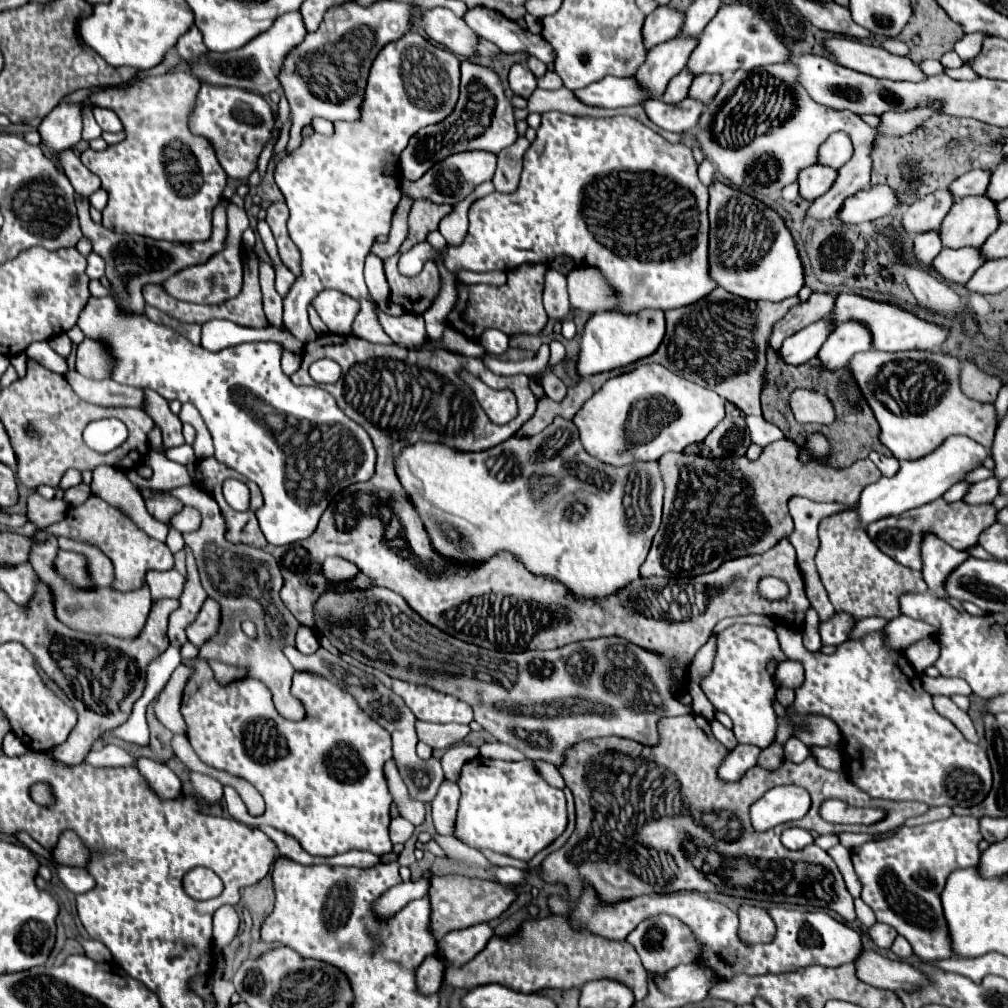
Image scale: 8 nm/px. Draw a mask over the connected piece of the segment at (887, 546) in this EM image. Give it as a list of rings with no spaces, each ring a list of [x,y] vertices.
[[[938,498],[934,502],[928,502],[926,506],[920,506],[918,510],[908,510],[906,514],[900,514],[898,518],[882,518],[882,522],[872,522],[868,526],[868,534],[874,540],[874,544],[900,562],[902,566],[908,566],[912,570],[922,570],[922,556],[920,546],[924,540],[924,534],[934,534],[946,544],[950,544],[956,550],[966,550],[970,546],[978,544],[978,536],[982,530],[992,526],[996,522],[998,510],[994,504],[978,504],[970,506],[966,502],[946,502],[944,498]]]

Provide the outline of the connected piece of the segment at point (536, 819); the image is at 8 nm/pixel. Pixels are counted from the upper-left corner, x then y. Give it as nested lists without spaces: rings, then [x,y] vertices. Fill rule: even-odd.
[[[480,760],[466,762],[458,786],[462,798],[456,818],[456,834],[472,848],[488,848],[528,862],[566,828],[564,792],[542,778],[534,760],[490,760],[490,764],[482,764]]]

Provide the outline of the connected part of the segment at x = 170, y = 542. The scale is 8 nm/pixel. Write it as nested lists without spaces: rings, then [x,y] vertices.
[[[172,526],[170,527],[165,543],[168,547],[174,547],[174,554],[182,550],[185,545],[182,533]]]

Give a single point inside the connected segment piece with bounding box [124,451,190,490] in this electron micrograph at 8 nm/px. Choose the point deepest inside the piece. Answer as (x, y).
(167, 475)

